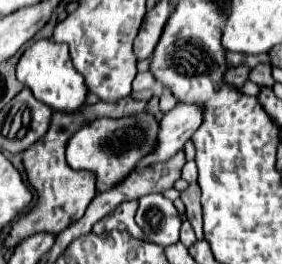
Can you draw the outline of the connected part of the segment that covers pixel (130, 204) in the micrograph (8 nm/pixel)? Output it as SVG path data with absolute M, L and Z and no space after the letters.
M127 201L121 203L115 211L111 211L111 215L105 215L99 223L95 223L93 233L109 233L113 229L119 231L127 231L137 239L145 239L143 231L139 229L139 225L135 223L135 211L137 211L137 201Z

